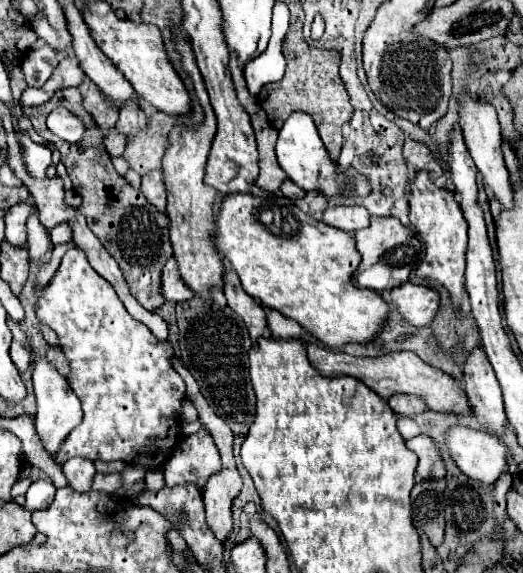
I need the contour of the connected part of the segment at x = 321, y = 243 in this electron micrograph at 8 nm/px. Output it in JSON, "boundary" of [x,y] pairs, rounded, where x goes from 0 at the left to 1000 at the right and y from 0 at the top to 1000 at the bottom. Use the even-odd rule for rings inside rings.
{"boundary":[[[428,342],[413,373],[405,422],[440,454],[482,520],[505,524],[505,534],[562,555],[627,607],[665,597],[704,597],[738,555],[742,534],[727,513],[681,503],[669,492],[669,478],[688,461],[673,412],[600,384],[543,342]]]}

